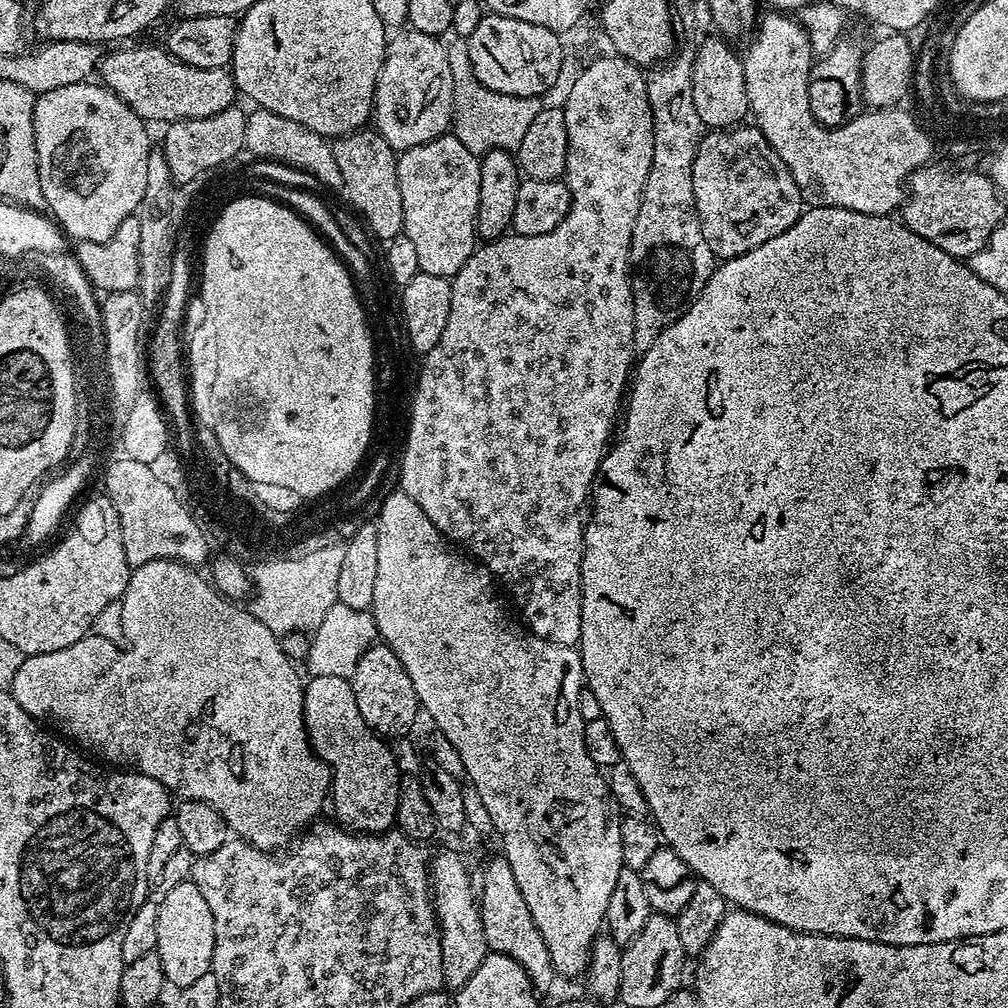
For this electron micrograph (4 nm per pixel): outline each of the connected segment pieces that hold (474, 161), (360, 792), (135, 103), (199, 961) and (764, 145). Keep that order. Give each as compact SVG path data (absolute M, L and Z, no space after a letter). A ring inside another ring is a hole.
M445 134L434 138L430 142L426 142L422 146L414 146L410 150L399 153L396 158L396 169L398 170L398 186L402 190L402 214L404 215L403 235L408 236L410 242L414 242L414 251L418 254L420 271L426 274L438 274L439 276L449 278L456 276L458 270L462 270L462 266L466 266L466 258L470 258L472 251L478 247L476 215L478 214L478 190L480 189L480 156L475 152L466 150L466 146L462 146L462 142L456 135Z
M313 676L306 683L303 694L304 728L313 755L319 757L333 772L330 800L334 802L335 819L351 831L379 834L389 831L395 823L401 773L396 755L372 728L366 726L359 713L351 681L340 676Z
M120 46L117 52L112 52L103 57L100 61L98 69L99 79L102 81L105 88L110 89L116 96L122 98L124 102L129 104L141 120L151 122L151 120L164 120L163 122L171 122L174 120L189 120L190 118L210 118L210 114L218 114L222 110L233 107L238 100L238 89L236 81L233 80L231 71L228 68L199 68L198 66L190 66L183 64L181 60L177 60L175 56L171 56L163 47L160 48L124 48L128 46Z
M191 879L183 880L174 890L163 893L159 901L158 910L158 942L156 943L155 955L162 958L162 970L165 981L173 984L173 989L179 990L190 986L190 982L202 978L202 974L212 971L212 955L214 954L214 918L210 914L210 906L206 898L198 891L198 886L192 884Z
M744 127L712 130L701 135L698 154L694 154L694 202L702 226L702 238L706 238L706 246L710 246L713 257L720 262L738 258L762 246L762 242L778 238L778 234L790 230L806 210L802 194L782 158L774 154L759 128Z

